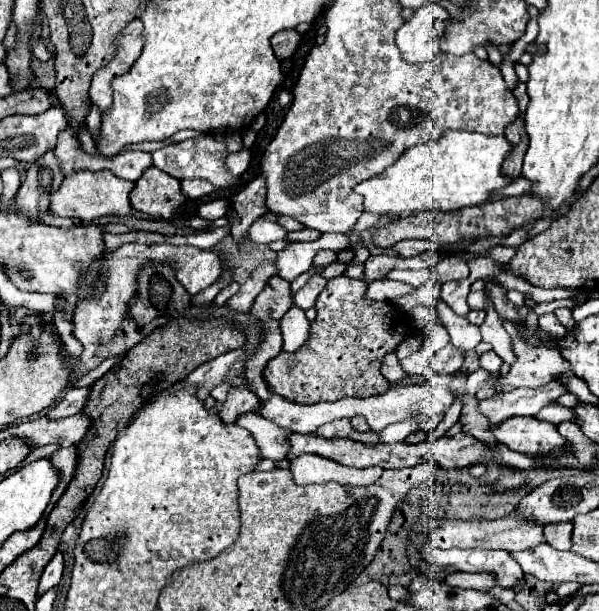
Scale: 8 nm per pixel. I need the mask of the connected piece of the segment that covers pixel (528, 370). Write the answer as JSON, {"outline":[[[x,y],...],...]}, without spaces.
{"outline":[[[503,320],[503,327],[513,337],[517,361],[511,367],[509,375],[501,377],[501,383],[509,383],[513,387],[543,387],[557,375],[571,373],[571,363],[563,359],[557,345],[529,347],[517,339],[517,331],[512,322]]]}

